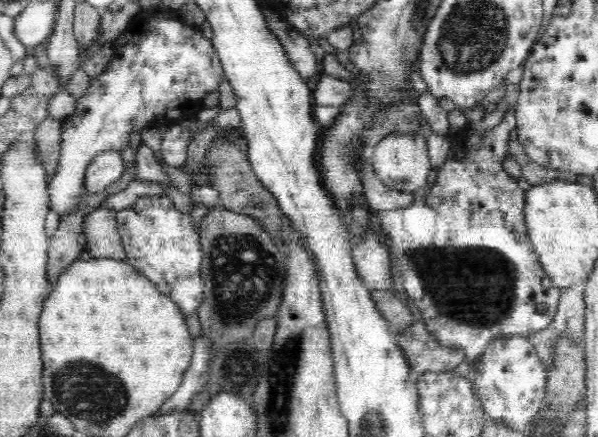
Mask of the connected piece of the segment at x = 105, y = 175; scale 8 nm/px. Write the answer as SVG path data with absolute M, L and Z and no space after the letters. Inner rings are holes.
M106 150L92 158L92 162L85 169L85 193L99 193L116 182L124 174L125 157L117 150Z

